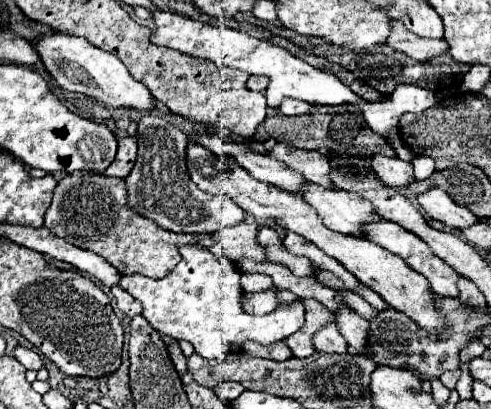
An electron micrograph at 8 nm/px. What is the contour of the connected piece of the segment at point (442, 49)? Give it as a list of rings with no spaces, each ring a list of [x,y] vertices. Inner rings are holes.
[[[394,21],[388,45],[392,45],[394,49],[410,55],[416,61],[430,61],[430,59],[448,51],[448,43],[444,39],[418,37],[412,31],[404,29],[404,25],[400,21]]]

